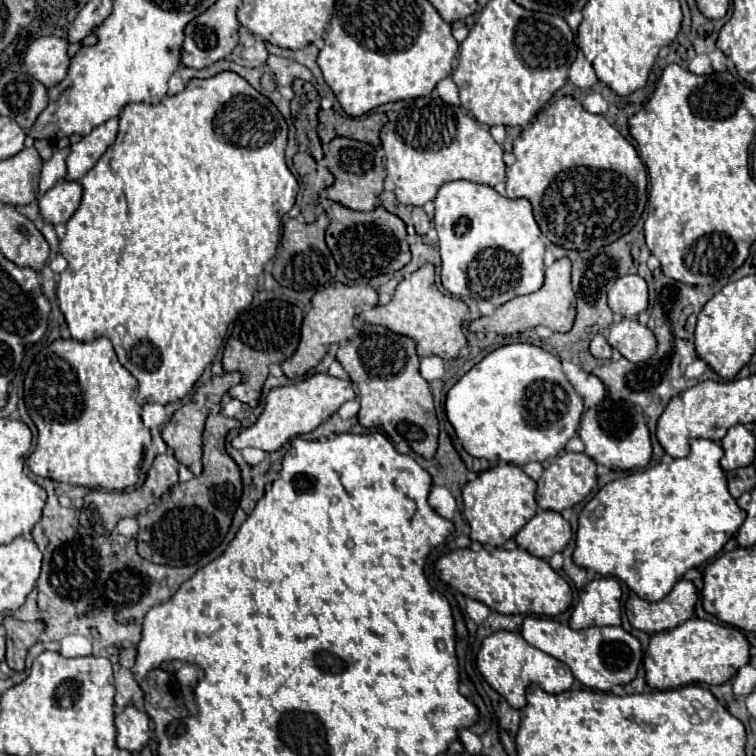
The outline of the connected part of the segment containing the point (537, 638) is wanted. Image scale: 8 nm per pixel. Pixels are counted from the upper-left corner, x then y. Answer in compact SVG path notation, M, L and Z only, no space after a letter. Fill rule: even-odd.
M527 616L521 626L523 638L543 650L545 654L557 658L559 662L567 664L573 672L573 676L587 688L609 692L617 684L627 684L635 678L637 668L641 664L643 652L641 644L635 636L625 632L621 626L591 626L585 630L571 630L567 624L549 620L549 618L539 618L539 616Z

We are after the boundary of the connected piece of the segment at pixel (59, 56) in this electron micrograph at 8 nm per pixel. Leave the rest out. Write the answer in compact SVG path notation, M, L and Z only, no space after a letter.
M43 36L31 42L25 52L25 70L45 88L59 84L67 76L69 56L67 40L57 36Z

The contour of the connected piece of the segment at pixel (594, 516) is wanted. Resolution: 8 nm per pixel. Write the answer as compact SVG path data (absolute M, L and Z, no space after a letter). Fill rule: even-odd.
M697 438L691 442L689 456L671 460L671 464L659 462L647 470L637 470L605 484L579 514L573 562L601 576L613 576L625 582L629 590L647 602L665 598L689 568L697 568L717 556L745 520L745 512L741 512L735 498L729 496L725 472L719 468L721 456L723 448L717 442Z

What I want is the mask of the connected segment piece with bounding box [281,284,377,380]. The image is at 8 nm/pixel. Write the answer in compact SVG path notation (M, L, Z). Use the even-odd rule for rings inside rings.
M331 284L331 286L317 290L315 296L311 298L311 310L305 314L303 324L301 324L299 346L297 346L295 354L281 364L283 374L291 380L301 378L307 370L311 370L319 364L319 360L327 354L331 344L339 344L343 340L349 340L355 334L353 318L357 314L357 308L363 304L369 304L369 306L377 304L377 292L369 284L355 284L355 286Z

